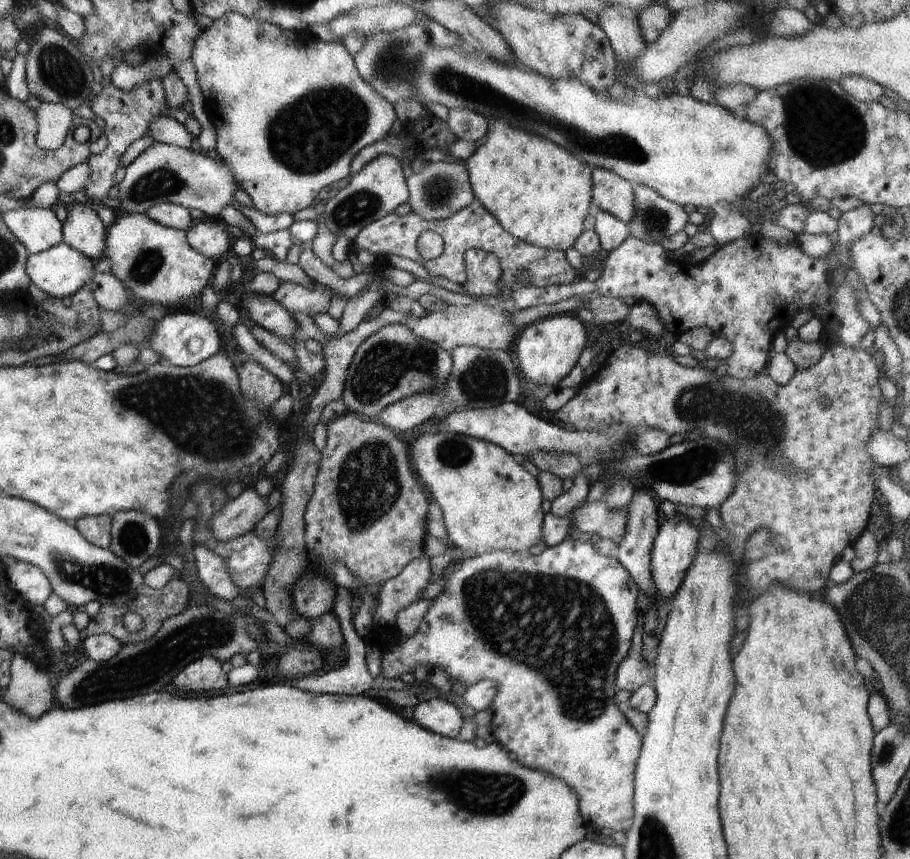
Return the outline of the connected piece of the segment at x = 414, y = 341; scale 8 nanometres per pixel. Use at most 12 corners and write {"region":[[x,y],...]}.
{"region":[[406,325],[365,338],[342,399],[376,421],[404,397],[443,389],[448,351]]}

